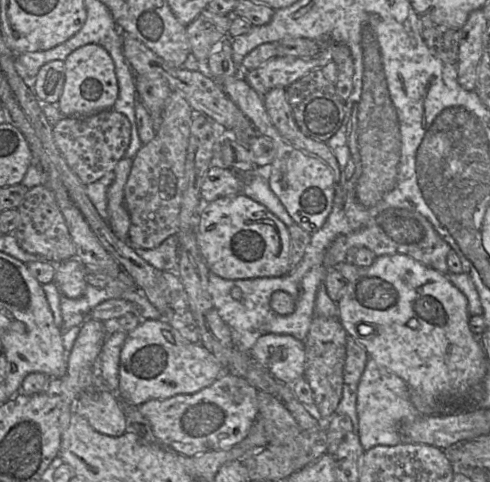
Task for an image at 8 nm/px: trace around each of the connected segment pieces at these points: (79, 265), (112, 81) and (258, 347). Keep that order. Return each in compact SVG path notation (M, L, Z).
M76 258L52 265L56 265L53 283L59 293L70 299L82 297L88 286L84 278L85 265Z
M86 44L68 55L65 64L63 92L55 105L64 116L91 115L113 109L119 87L115 65L110 54L98 44Z
M264 334L255 341L250 354L280 383L291 386L304 376L305 343L285 334Z

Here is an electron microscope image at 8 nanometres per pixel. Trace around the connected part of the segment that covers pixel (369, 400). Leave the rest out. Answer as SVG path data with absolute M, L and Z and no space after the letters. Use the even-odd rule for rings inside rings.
M369 359L357 389L359 438L365 451L378 446L395 446L401 442L400 427L421 415L411 402L409 387L398 375Z

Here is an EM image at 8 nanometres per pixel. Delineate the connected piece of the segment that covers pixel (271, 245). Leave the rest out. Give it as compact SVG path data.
M243 193L202 206L197 244L210 272L224 279L280 277L291 270L288 226L265 205Z

